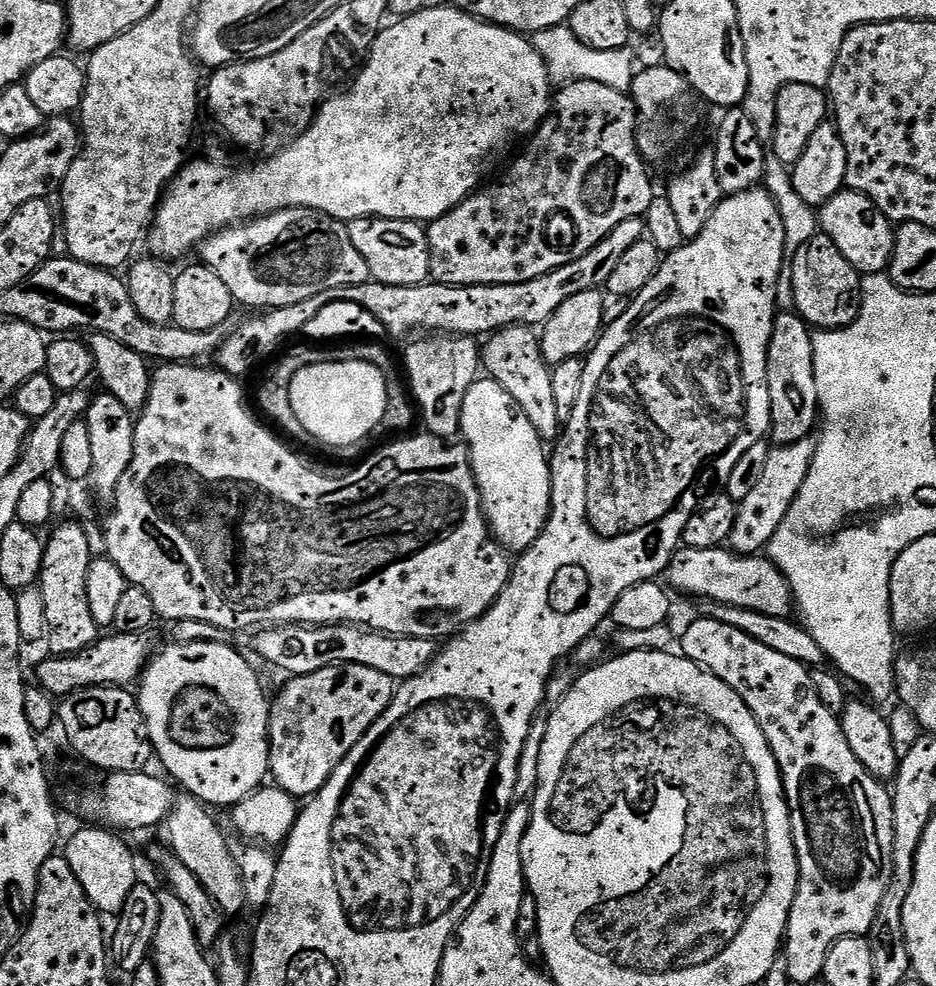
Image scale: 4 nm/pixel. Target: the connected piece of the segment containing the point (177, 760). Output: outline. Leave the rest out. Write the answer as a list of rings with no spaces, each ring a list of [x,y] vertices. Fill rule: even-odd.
[[[212,640],[172,644],[159,652],[160,649],[149,659],[138,681],[140,709],[144,715],[144,725],[148,727],[148,740],[152,743],[155,759],[164,763],[163,771],[173,781],[176,779],[187,795],[197,796],[205,806],[239,804],[265,783],[270,772],[270,700],[269,697],[264,697],[264,688],[260,685],[255,670],[248,665],[248,660],[242,653],[235,652],[228,644],[215,644]]]

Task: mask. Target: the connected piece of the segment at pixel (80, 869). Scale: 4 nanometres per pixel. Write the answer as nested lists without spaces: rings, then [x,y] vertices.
[[[99,826],[81,829],[69,838],[62,855],[70,862],[70,870],[74,870],[78,882],[82,882],[82,890],[86,890],[86,898],[90,898],[96,911],[105,917],[119,917],[122,906],[126,906],[126,898],[130,898],[130,890],[138,883],[136,856],[128,849],[125,837],[115,831]]]

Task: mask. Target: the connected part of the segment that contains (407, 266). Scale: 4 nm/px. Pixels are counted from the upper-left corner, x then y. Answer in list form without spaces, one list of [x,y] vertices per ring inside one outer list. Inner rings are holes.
[[[377,216],[347,221],[354,250],[366,258],[368,275],[377,284],[414,286],[429,279],[428,233],[414,220],[387,220]]]

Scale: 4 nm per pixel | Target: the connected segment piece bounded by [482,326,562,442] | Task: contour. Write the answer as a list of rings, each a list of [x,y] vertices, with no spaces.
[[[531,327],[504,328],[487,337],[482,344],[482,368],[491,379],[500,383],[502,390],[506,390],[518,406],[522,406],[522,414],[530,418],[530,426],[538,430],[541,440],[552,442],[561,435],[562,425],[554,402],[552,368],[544,361],[540,337]]]

